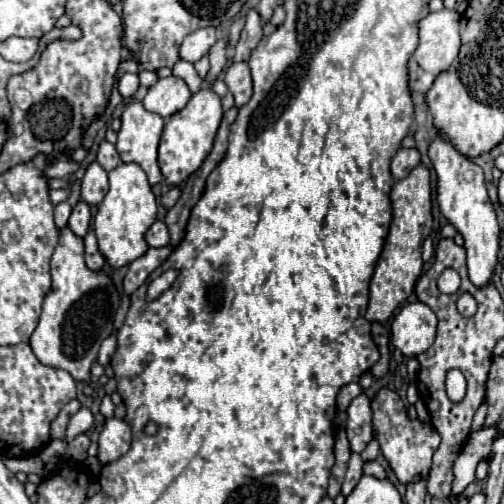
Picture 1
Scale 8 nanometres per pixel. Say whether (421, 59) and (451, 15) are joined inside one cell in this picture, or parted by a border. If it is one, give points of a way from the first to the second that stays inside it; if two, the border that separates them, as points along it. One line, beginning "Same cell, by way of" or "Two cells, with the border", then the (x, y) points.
Same cell, by way of (443, 42)

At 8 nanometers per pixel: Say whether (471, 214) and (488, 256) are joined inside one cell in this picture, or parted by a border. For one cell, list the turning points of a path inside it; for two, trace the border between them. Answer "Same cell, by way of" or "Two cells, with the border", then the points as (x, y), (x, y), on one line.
Same cell, by way of (486, 254)

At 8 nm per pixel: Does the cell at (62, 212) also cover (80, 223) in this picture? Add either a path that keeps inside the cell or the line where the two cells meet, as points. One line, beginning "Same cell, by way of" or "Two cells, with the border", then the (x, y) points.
Two cells, with the border (68, 227), (68, 222), (73, 210), (73, 204)

